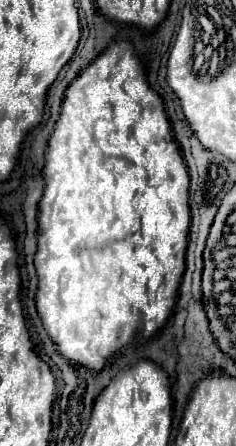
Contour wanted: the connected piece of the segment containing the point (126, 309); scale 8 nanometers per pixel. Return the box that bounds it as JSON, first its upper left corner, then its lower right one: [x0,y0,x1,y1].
[34,42,190,374]

